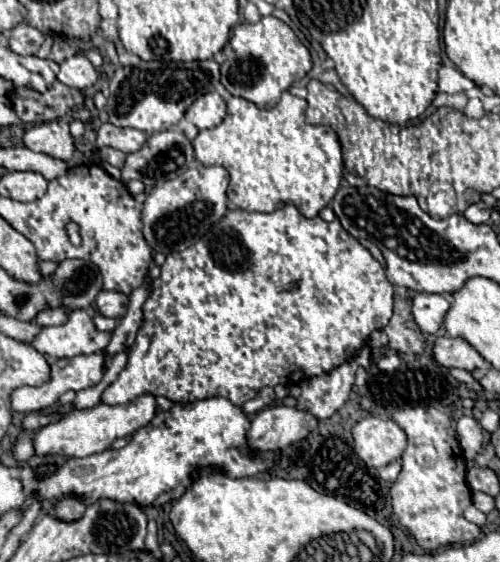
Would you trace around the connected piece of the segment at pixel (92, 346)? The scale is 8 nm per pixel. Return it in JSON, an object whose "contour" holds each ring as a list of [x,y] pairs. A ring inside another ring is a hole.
{"contour":[[[74,310],[74,312],[70,312],[70,318],[62,326],[40,326],[38,338],[34,338],[34,342],[30,342],[30,346],[34,346],[38,352],[48,354],[52,358],[72,358],[72,356],[80,356],[80,354],[102,352],[108,342],[110,342],[110,334],[96,330],[90,314],[86,310]]]}

